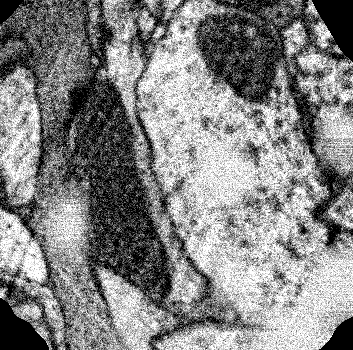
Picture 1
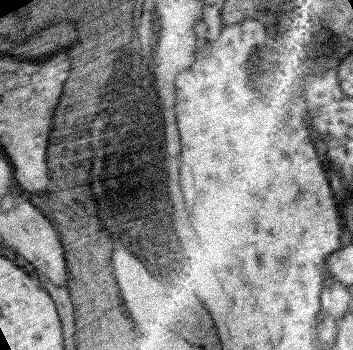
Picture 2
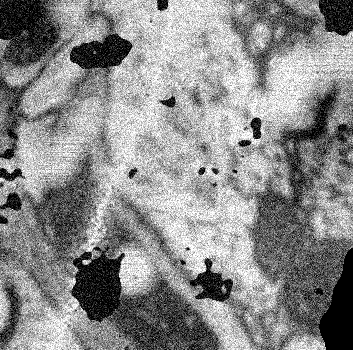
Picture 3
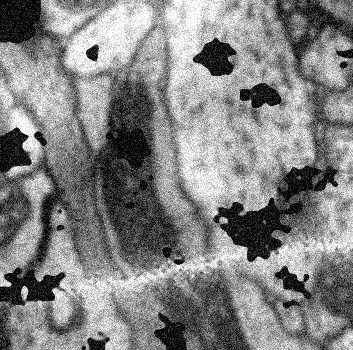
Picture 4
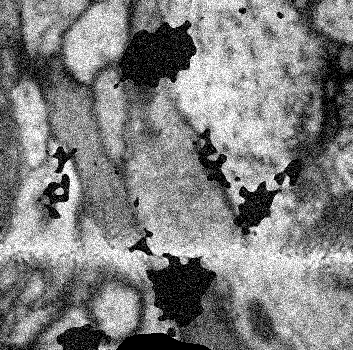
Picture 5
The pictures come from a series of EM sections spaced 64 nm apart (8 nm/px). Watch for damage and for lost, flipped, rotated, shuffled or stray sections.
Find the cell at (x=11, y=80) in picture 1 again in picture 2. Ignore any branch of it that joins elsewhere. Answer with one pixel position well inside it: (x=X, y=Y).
(x=19, y=97)

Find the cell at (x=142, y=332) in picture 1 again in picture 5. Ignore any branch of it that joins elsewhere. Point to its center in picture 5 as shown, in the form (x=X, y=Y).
(x=112, y=101)

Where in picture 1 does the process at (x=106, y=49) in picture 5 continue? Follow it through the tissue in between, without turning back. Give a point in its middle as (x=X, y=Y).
(x=206, y=346)

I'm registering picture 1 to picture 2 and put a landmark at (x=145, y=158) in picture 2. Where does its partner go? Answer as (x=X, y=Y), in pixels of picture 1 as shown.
(x=113, y=159)

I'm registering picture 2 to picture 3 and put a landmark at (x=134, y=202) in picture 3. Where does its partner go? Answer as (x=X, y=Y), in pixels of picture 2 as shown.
(x=183, y=175)

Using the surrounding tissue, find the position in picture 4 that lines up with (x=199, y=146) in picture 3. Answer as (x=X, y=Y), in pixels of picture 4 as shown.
(x=231, y=116)

